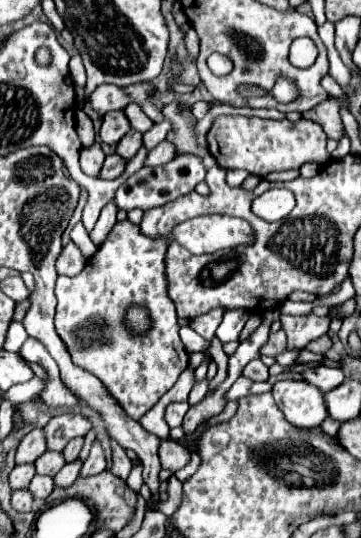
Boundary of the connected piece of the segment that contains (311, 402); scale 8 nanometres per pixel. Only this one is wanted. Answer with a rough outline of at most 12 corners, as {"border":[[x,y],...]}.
{"border":[[303,380],[275,382],[285,420],[315,428],[327,416],[323,392]]}

